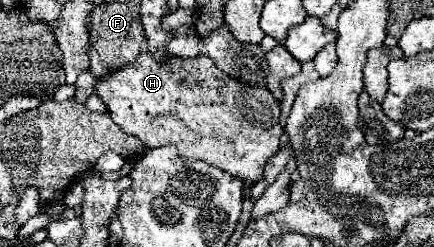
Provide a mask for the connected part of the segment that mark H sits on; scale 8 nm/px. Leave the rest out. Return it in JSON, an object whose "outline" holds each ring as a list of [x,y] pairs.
{"outline":[[[141,51],[133,63],[123,65],[109,75],[97,77],[95,95],[99,95],[107,105],[113,121],[125,133],[139,137],[149,149],[173,143],[183,159],[199,159],[227,169],[245,183],[259,181],[259,177],[263,177],[263,165],[267,165],[267,161],[271,161],[271,157],[281,149],[283,127],[279,125],[279,101],[271,95],[271,91],[265,87],[239,83],[237,79],[223,75],[221,69],[217,69],[217,65],[203,55],[195,59],[171,55],[165,63],[159,63],[149,51]]]}

